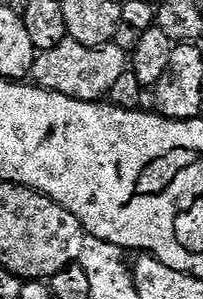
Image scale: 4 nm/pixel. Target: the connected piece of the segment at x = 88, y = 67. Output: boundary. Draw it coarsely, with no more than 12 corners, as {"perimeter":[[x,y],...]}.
{"perimeter":[[66,39],[36,54],[34,86],[77,101],[110,96],[128,52]]}

